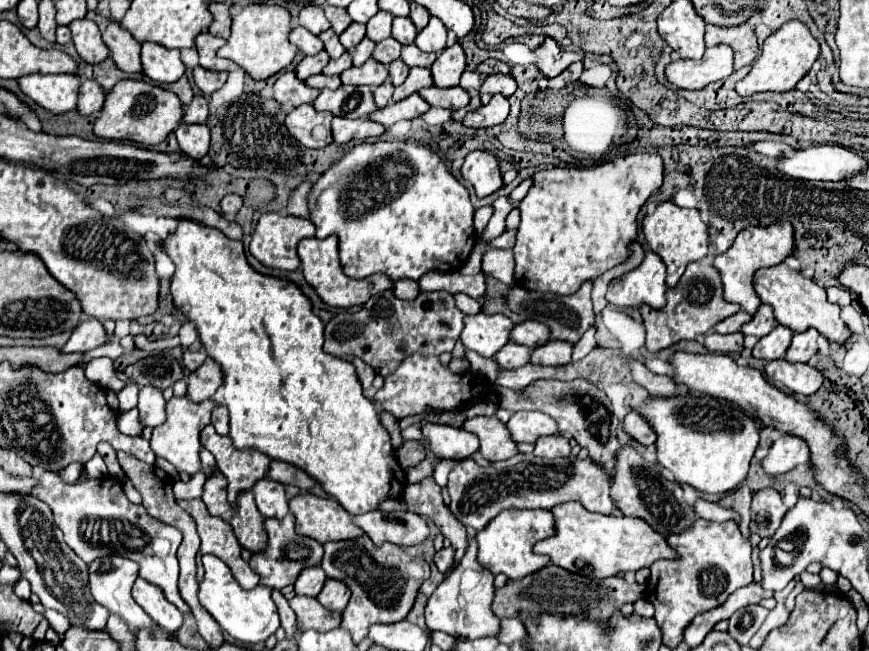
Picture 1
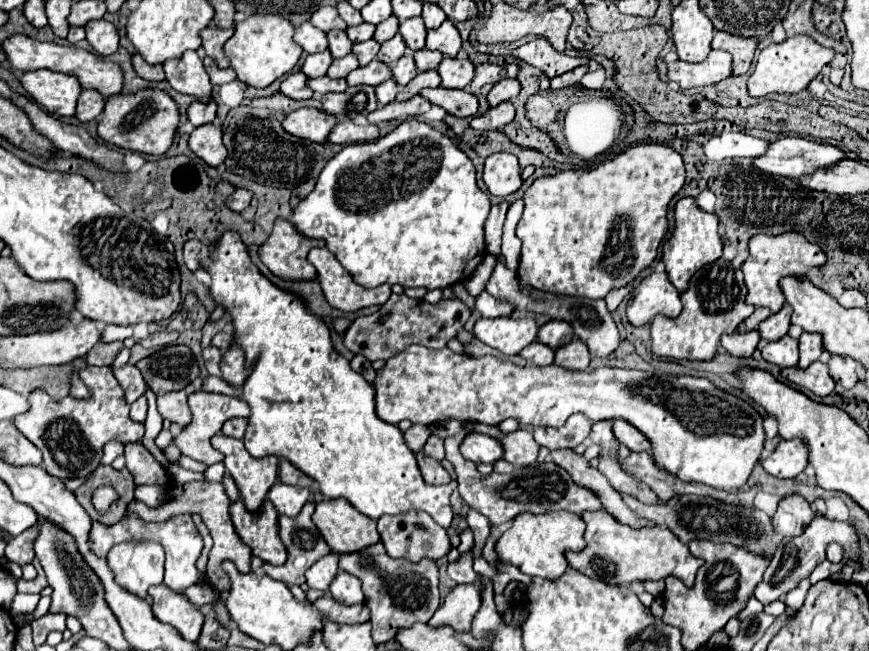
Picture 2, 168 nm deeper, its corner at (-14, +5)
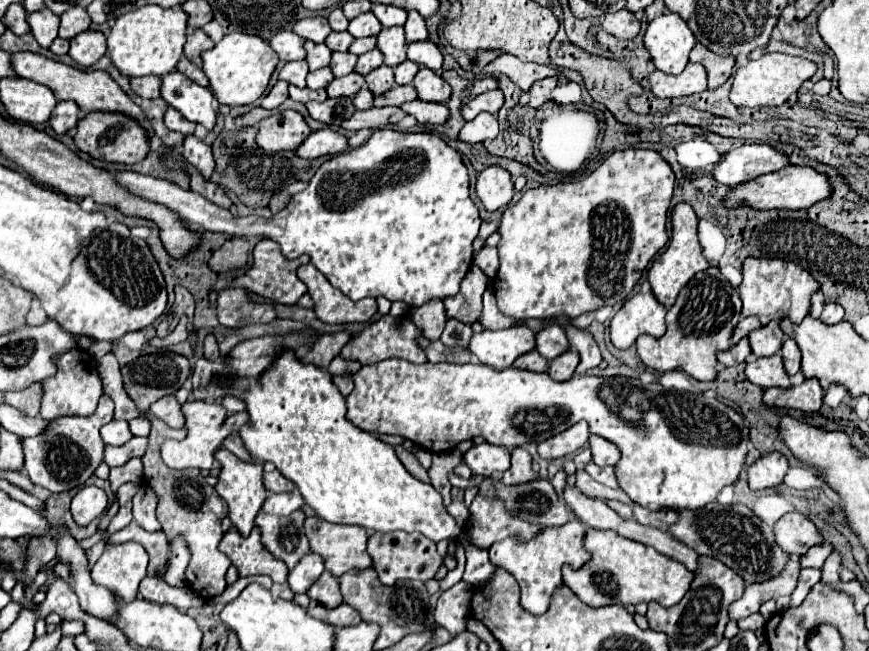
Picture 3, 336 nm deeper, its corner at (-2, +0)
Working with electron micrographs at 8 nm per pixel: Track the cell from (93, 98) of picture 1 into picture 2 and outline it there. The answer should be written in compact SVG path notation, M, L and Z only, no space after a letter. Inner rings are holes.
M85 89L85 91L79 95L75 117L77 117L81 123L93 121L95 117L101 115L103 107L105 107L103 95L99 95L95 89Z

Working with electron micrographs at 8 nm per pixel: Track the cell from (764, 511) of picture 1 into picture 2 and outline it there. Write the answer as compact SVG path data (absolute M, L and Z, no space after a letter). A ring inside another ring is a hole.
M789 495L779 501L779 507L773 515L773 525L779 535L791 539L803 533L803 529L811 523L811 517L815 517L811 505L799 495Z

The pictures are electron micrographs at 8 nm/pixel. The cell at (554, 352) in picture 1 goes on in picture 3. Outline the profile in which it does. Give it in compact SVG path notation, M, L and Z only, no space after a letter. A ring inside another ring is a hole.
M567 350L567 352L563 352L561 356L557 356L557 358L553 358L549 362L549 370L547 372L549 372L549 376L553 380L563 382L563 380L569 380L575 374L577 364L579 364L579 354L573 352L573 350Z

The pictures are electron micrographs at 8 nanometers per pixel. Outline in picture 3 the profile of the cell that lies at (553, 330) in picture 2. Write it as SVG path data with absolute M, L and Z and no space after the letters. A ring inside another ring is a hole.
M547 324L543 330L537 332L535 340L537 340L535 350L547 360L553 360L555 356L559 356L561 352L565 352L569 348L565 330L557 324Z

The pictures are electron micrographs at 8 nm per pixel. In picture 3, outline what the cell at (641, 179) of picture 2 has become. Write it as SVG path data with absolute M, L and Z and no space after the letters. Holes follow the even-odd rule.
M627 148L613 152L595 172L579 182L527 190L517 204L505 208L499 226L499 272L493 280L499 310L515 320L561 314L577 318L583 312L623 302L645 266L669 240L665 224L673 188L675 174L659 152Z

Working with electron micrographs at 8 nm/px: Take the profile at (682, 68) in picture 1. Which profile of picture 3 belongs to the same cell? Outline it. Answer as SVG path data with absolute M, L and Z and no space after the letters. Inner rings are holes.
M687 64L687 68L677 76L655 70L653 74L649 74L649 82L651 92L659 98L689 96L707 90L707 70L701 64Z

